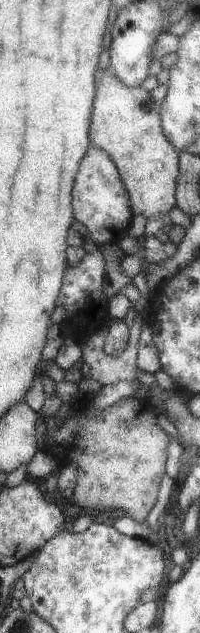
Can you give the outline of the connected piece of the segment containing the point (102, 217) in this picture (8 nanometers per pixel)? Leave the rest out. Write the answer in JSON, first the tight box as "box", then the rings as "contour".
{"box":[71,149,134,247],"contour":[[[87,149],[85,157],[81,159],[73,181],[71,207],[73,219],[85,225],[91,247],[117,245],[118,240],[127,235],[127,228],[134,215],[131,213],[130,203],[116,167],[100,149]]]}

